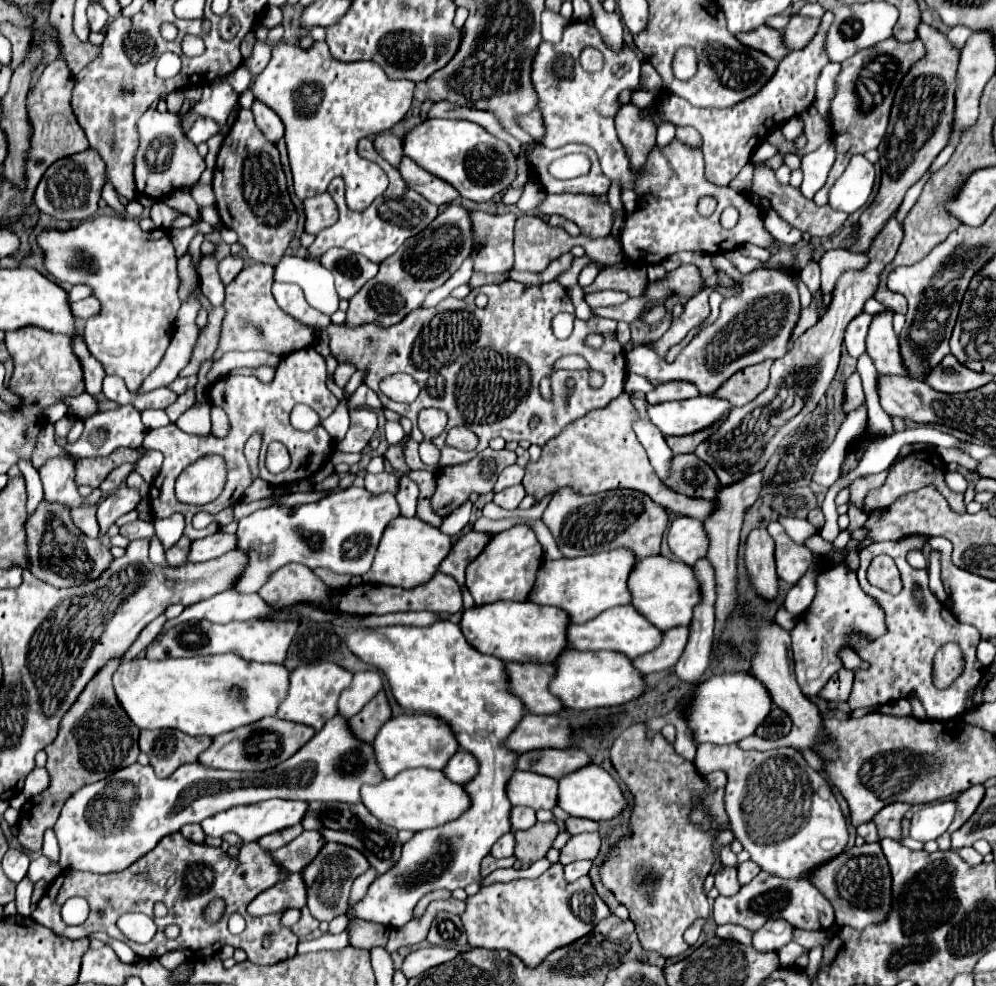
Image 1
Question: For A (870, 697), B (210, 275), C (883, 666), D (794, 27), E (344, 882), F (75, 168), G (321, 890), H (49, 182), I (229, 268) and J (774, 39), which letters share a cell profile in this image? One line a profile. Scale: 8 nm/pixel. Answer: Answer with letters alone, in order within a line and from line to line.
A C
B
D
E G
F H
I
J

